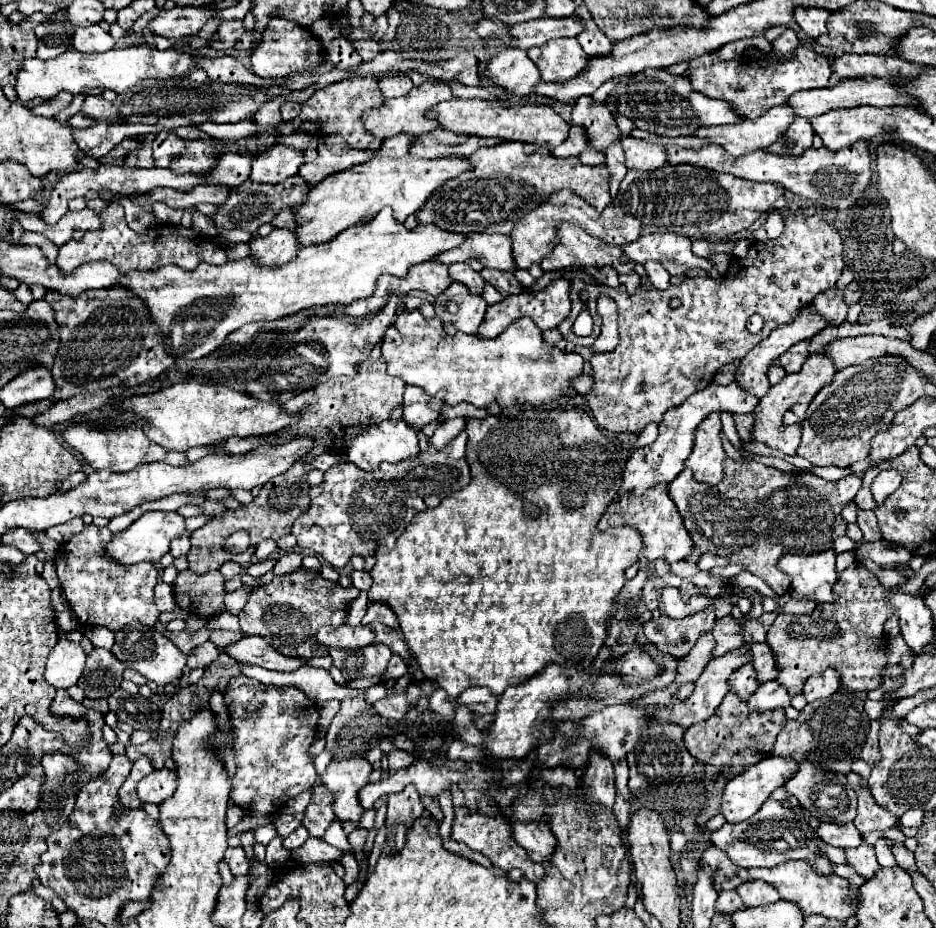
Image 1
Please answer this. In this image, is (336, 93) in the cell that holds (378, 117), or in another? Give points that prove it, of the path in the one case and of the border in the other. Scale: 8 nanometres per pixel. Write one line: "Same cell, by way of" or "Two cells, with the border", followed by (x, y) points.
Two cells, with the border (382, 141), (365, 130), (363, 115), (373, 108), (382, 106), (385, 99)

